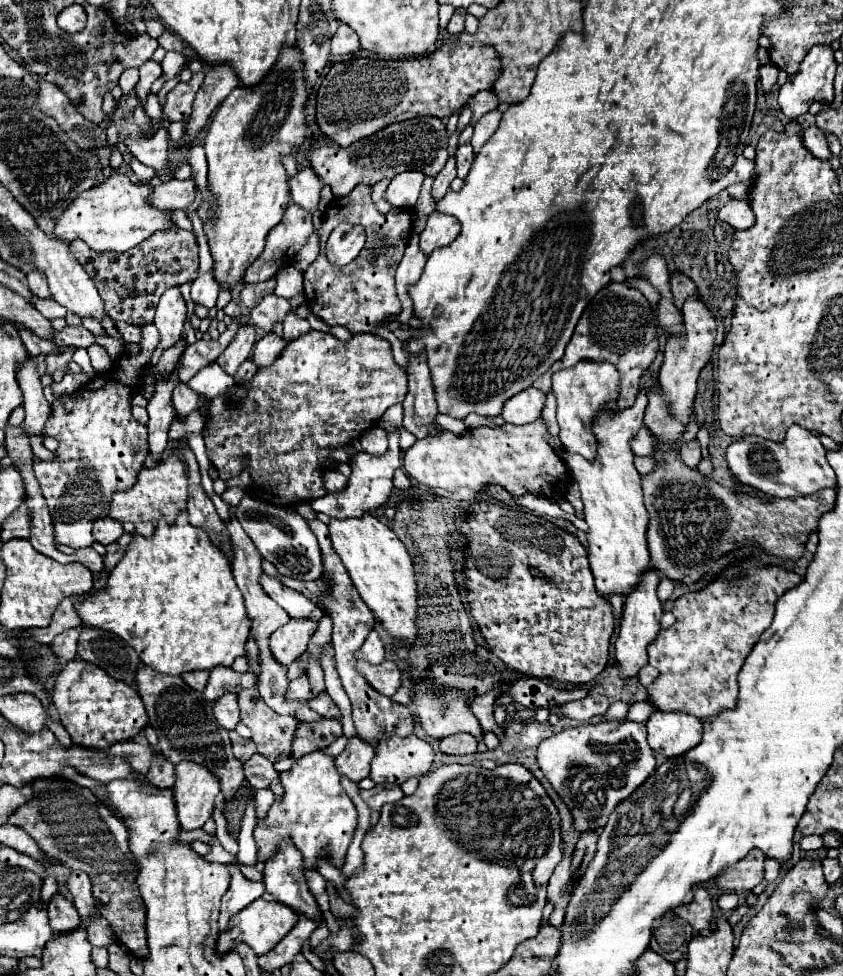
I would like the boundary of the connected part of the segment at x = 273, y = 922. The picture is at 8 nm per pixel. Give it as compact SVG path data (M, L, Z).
M258 898L252 904L248 904L242 912L238 912L236 916L230 918L228 932L222 932L218 938L218 950L228 952L228 950L232 950L234 942L248 942L256 954L270 952L294 928L296 922L298 922L298 914L292 912L292 908L288 908L280 902L268 902L268 900Z

